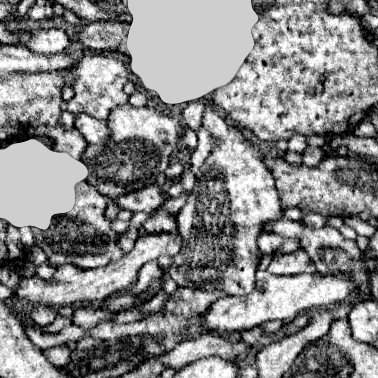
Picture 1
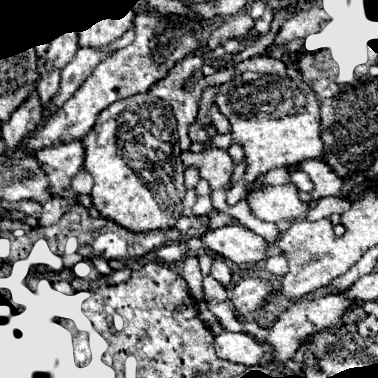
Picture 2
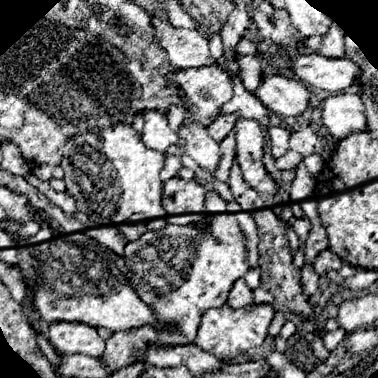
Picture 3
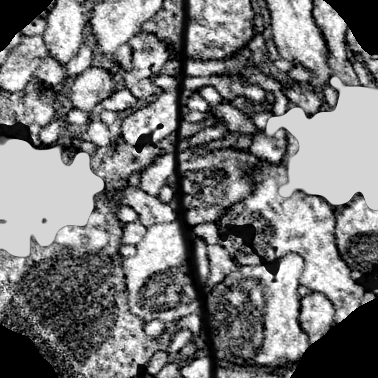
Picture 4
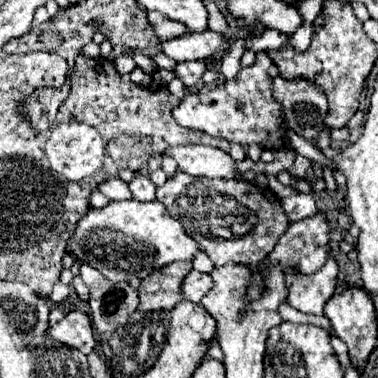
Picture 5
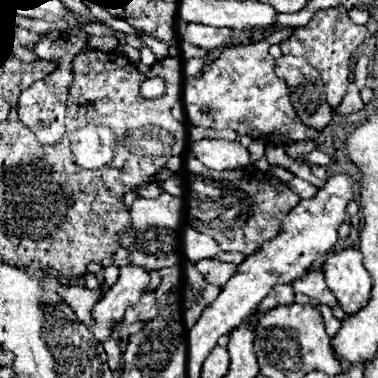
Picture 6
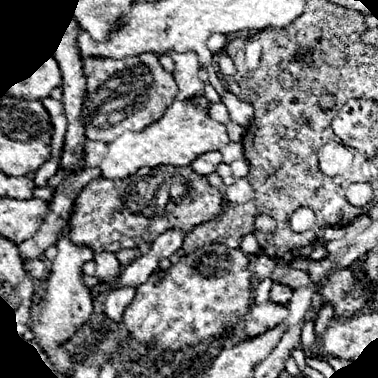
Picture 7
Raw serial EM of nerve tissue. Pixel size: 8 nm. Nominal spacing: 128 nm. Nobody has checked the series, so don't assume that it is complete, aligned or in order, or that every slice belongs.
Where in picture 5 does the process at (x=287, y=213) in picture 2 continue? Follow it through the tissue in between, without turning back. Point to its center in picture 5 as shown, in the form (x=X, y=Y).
(x=197, y=161)

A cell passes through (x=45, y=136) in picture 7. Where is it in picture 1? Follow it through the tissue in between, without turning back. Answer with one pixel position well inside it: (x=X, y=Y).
(x=337, y=369)

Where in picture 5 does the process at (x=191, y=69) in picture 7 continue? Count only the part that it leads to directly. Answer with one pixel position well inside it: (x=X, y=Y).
(x=76, y=330)

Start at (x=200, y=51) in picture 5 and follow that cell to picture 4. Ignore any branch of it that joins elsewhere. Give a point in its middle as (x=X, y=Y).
(x=89, y=89)

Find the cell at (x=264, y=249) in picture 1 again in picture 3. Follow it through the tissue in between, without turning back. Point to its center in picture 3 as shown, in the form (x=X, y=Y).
(x=241, y=295)

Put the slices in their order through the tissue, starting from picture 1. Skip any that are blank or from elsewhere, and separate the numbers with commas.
1, 2, 3, 4, 5, 6, 7

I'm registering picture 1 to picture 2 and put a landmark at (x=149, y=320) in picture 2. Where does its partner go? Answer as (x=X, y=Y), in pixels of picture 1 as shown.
(x=275, y=83)

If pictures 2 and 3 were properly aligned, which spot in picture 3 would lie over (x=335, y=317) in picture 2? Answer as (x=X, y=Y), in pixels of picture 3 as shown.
(x=271, y=31)

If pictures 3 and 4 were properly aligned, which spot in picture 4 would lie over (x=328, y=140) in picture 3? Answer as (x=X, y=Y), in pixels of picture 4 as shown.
(x=133, y=60)

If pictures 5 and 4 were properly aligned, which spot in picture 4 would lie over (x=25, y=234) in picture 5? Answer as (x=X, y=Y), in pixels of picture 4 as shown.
(x=98, y=325)

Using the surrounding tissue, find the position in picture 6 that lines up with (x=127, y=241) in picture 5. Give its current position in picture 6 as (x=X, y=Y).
(x=157, y=233)

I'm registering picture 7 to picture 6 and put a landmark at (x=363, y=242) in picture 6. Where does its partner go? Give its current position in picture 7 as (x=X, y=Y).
(x=24, y=254)

